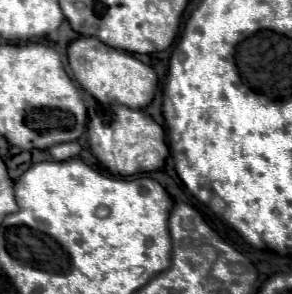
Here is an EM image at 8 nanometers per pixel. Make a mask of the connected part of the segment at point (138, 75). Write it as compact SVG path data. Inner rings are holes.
M78 37L76 41L72 41L68 47L68 61L82 89L100 103L108 103L108 105L120 103L130 109L144 109L154 99L156 81L158 81L154 69L144 65L126 51L118 51L114 47L104 45L96 37Z

